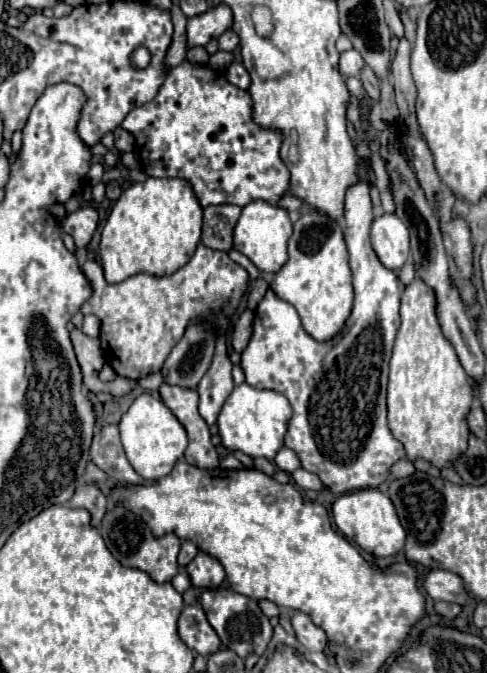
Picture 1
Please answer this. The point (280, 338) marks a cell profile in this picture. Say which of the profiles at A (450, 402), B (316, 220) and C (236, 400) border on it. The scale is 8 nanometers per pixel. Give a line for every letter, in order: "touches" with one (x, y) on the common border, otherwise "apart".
A: touches (388, 378)
B: touches (352, 299)
C: touches (285, 397)

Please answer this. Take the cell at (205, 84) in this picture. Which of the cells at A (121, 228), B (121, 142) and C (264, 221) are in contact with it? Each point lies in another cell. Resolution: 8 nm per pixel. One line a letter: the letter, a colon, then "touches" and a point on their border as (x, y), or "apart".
A: touches (182, 178)
B: touches (131, 135)
C: touches (260, 199)

